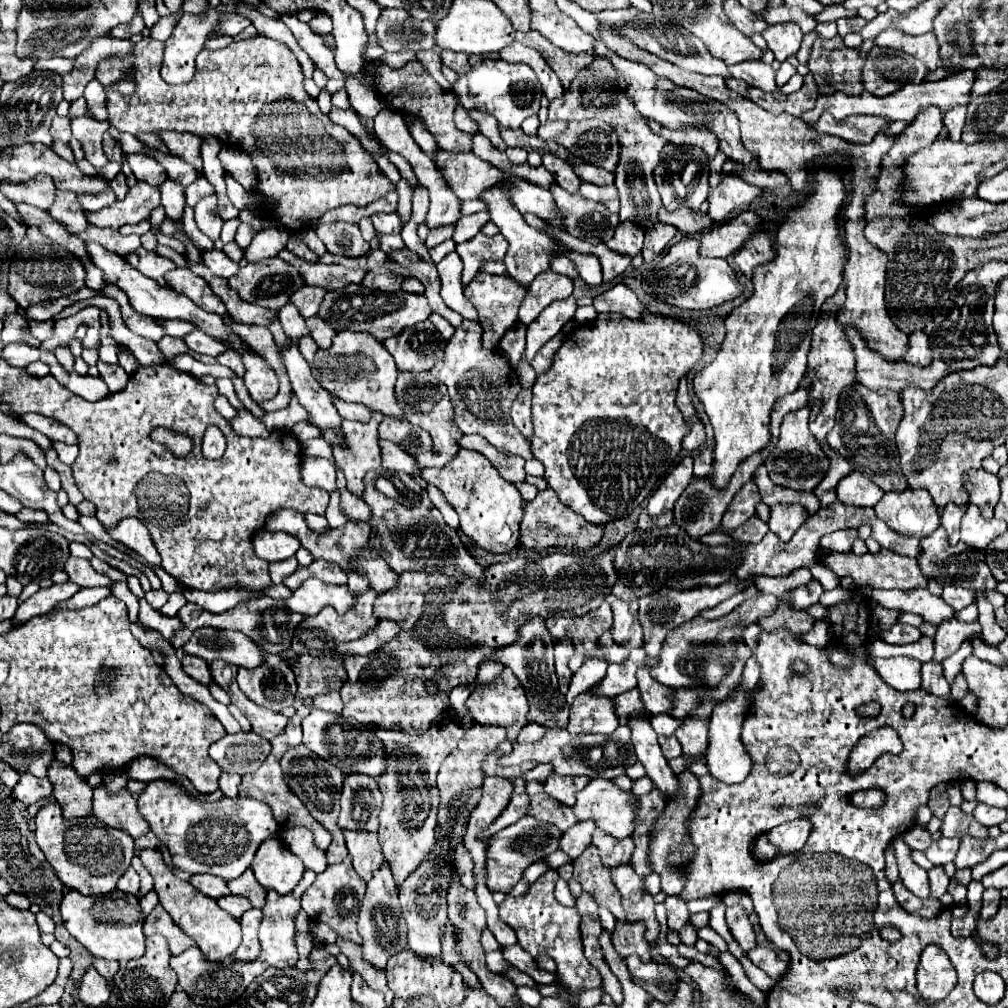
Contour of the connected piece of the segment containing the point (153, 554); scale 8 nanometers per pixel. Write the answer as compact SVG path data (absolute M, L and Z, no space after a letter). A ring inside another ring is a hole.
M127 518L127 520L121 520L121 524L117 528L109 528L107 530L117 542L125 544L127 548L135 550L141 558L145 558L151 566L155 564L161 564L161 556L147 532L147 528L139 522L139 520L133 520L133 518Z

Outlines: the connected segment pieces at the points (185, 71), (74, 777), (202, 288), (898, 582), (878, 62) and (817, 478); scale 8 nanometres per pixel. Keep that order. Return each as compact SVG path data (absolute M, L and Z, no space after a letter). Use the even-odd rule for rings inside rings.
M217 10L207 12L205 18L199 18L195 14L185 14L181 16L179 24L175 26L171 38L165 42L165 58L163 58L163 68L161 68L161 76L165 82L169 84L185 84L187 80L191 80L193 72L195 72L195 56L205 48L205 40L207 36L211 36L213 32L217 34L227 34L227 36L237 36L241 34L247 26L251 26L251 20L245 16L229 16L229 18L221 18Z
M53 760L49 764L53 796L63 808L63 816L79 818L91 812L91 786L75 772L73 766Z
M175 268L165 274L167 286L173 288L177 294L191 298L199 308L215 314L225 314L225 304L213 294L211 286L193 274L189 268Z
M881 548L877 554L865 554L865 556L853 556L853 554L835 554L825 560L825 566L829 566L839 576L851 576L857 586L869 586L869 588L925 588L927 578L921 574L919 562L915 558L901 556L889 548Z
M873 48L869 54L879 54L879 58L869 58L863 70L865 90L875 96L885 96L899 90L905 84L921 82L927 76L927 68L921 60L889 48Z
M805 406L805 408L795 410L783 418L777 448L765 460L769 476L775 484L781 484L781 486L787 486L793 490L813 490L829 470L829 458L821 450L819 442L815 440L815 436L811 434L811 430L807 426L809 412L811 412L811 408Z

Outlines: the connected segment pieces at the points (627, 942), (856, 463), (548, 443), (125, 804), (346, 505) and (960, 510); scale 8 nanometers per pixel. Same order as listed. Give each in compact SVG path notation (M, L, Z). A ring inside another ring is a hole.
M617 922L611 934L611 942L621 958L637 954L645 962L651 960L649 944L643 940L643 924L639 922Z
M853 384L841 392L835 426L827 434L827 442L835 448L857 472L875 482L881 490L903 492L907 478L899 468L899 456L895 448L895 430L903 416L901 398L895 392L875 392L863 384Z
M643 312L635 320L629 320L621 314L597 314L595 320L585 322L579 328L575 328L573 332L565 334L563 346L555 352L551 368L547 372L539 374L537 380L533 382L533 436L531 436L531 452L539 462L543 462L545 480L549 482L549 488L553 488L557 492L559 500L565 506L569 506L573 512L581 514L591 524L607 524L607 522L629 516L637 506L641 506L659 488L659 484L665 480L665 476L679 462L681 440L689 432L689 426L685 424L685 420L681 416L681 410L675 406L677 384L679 384L681 376L687 374L701 360L701 354L703 354L703 338L695 328L691 328L689 324L685 324L677 318L651 314L651 312ZM591 420L609 420L613 424L593 424L593 426L589 426L587 422L591 422ZM645 432L655 436L657 440L643 440Z
M105 784L93 788L93 814L107 826L119 828L133 838L149 832L149 824L137 810L135 796L123 788L119 792L109 792Z
M347 488L339 490L341 496L341 512L345 514L347 520L351 522L367 522L371 516L371 510L367 508L367 504L363 502L361 496L351 494Z
M947 504L941 512L941 526L947 530L951 544L959 542L959 524L965 514L967 506L957 506L957 504Z

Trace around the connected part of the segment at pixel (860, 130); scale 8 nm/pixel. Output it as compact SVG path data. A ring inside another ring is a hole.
M823 114L817 124L813 124L815 130L819 132L827 132L833 136L839 136L843 140L849 142L857 142L857 144L871 144L875 134L887 126L889 120L881 118L881 116L867 116L867 114L853 114L847 116L845 120L835 120L831 114Z

